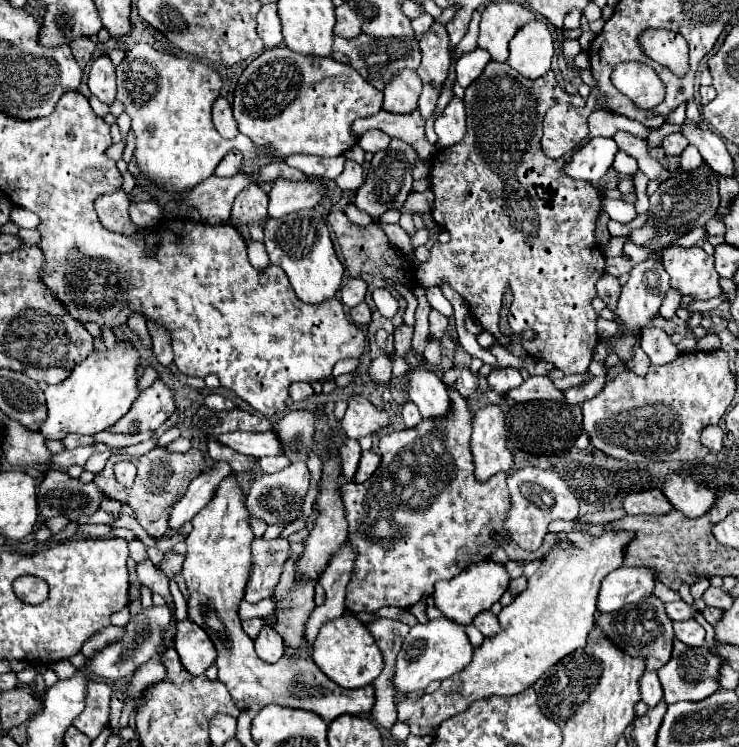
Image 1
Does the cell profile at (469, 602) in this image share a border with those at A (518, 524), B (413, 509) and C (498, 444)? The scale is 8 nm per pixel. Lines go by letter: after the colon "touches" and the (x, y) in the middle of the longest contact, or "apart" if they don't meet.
A: apart
B: touches (458, 574)
C: apart

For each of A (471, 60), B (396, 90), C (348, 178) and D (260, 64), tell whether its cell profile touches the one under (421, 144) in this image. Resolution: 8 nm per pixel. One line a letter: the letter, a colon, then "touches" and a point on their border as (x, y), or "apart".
A: apart
B: touches (397, 113)
C: apart
D: touches (361, 117)

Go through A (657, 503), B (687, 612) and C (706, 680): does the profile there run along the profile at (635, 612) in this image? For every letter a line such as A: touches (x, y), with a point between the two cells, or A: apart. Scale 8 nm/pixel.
A: apart
B: touches (667, 614)
C: touches (670, 656)

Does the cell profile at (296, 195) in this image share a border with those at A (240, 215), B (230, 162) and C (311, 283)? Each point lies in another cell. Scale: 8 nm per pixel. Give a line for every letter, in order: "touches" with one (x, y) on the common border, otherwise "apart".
A: touches (268, 205)
B: apart
C: touches (294, 212)

